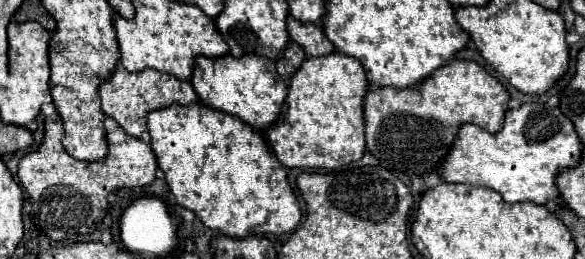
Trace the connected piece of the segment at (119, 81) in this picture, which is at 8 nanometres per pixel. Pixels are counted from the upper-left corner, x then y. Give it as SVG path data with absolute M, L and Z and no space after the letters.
M118 67L112 77L100 87L100 97L102 97L102 111L116 119L120 127L134 137L142 137L148 127L146 127L146 117L150 111L180 103L180 105L190 105L198 101L198 95L192 87L190 81L180 81L168 73L156 71L156 69L144 69L140 73L130 73L124 67Z

